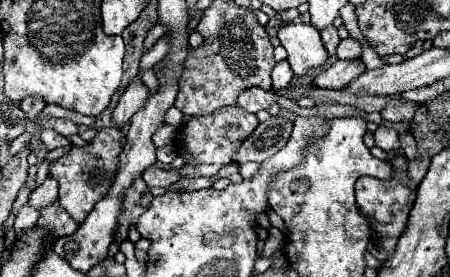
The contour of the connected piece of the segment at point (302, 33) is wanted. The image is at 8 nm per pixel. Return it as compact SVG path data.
M288 23L278 29L280 45L288 51L288 63L292 71L300 77L312 67L324 65L328 53L324 51L324 43L314 25L296 25Z

